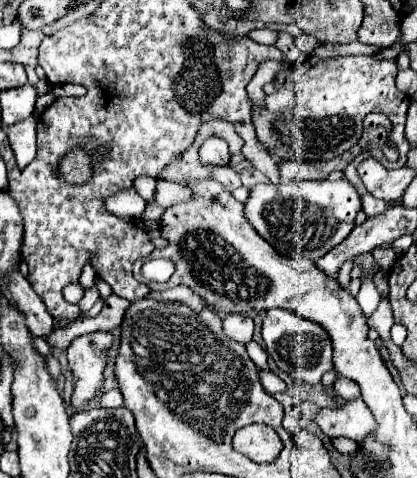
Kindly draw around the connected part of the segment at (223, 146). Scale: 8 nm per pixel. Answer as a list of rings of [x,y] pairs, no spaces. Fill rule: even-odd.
[[[216,136],[208,138],[200,148],[200,162],[204,166],[226,166],[230,162],[228,144]]]

